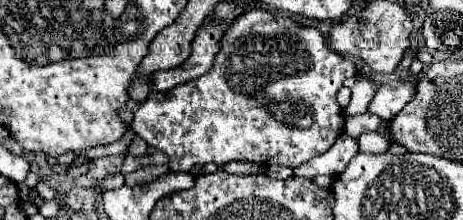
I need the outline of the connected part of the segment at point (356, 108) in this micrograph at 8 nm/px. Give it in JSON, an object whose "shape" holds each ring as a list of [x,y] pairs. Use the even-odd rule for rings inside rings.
{"shape":[[[359,73],[359,79],[355,79],[355,83],[351,87],[351,103],[345,109],[345,115],[359,115],[359,113],[367,111],[377,87],[379,87],[377,81]]]}

